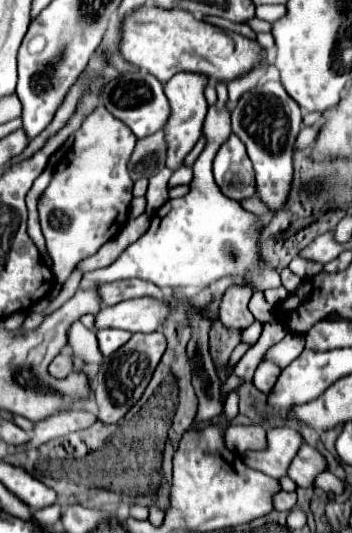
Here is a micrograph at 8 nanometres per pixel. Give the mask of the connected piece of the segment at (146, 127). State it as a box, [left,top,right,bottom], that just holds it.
[101,71,171,139]

